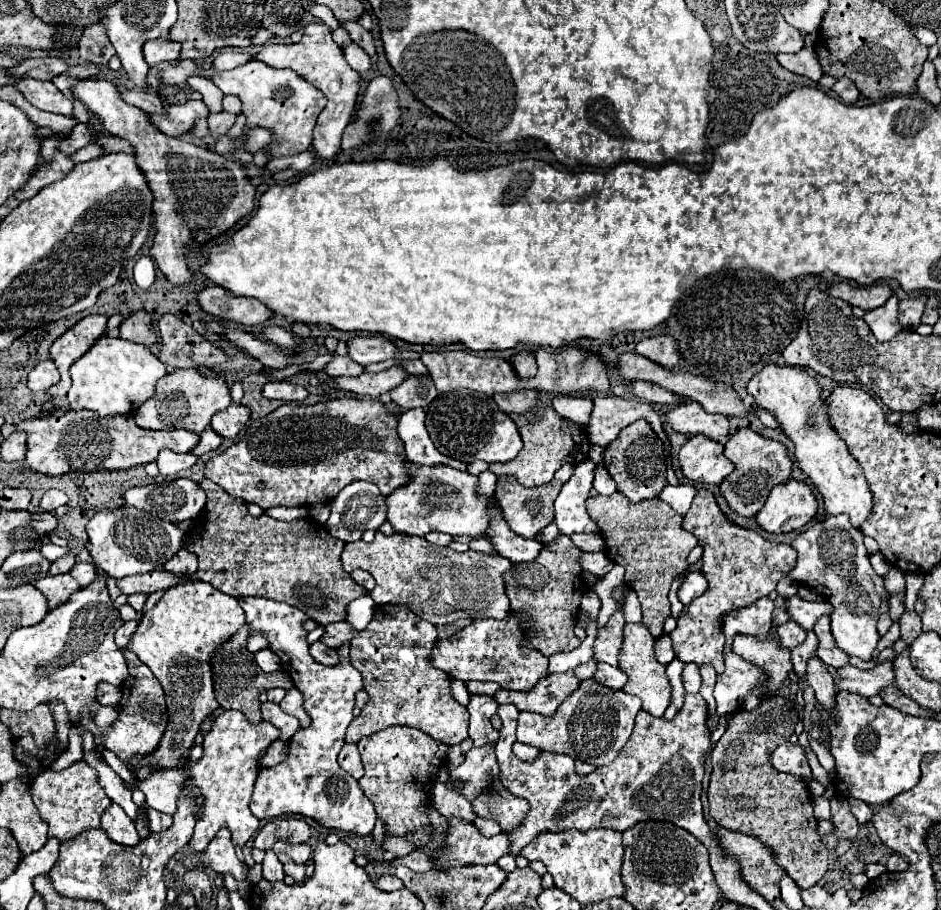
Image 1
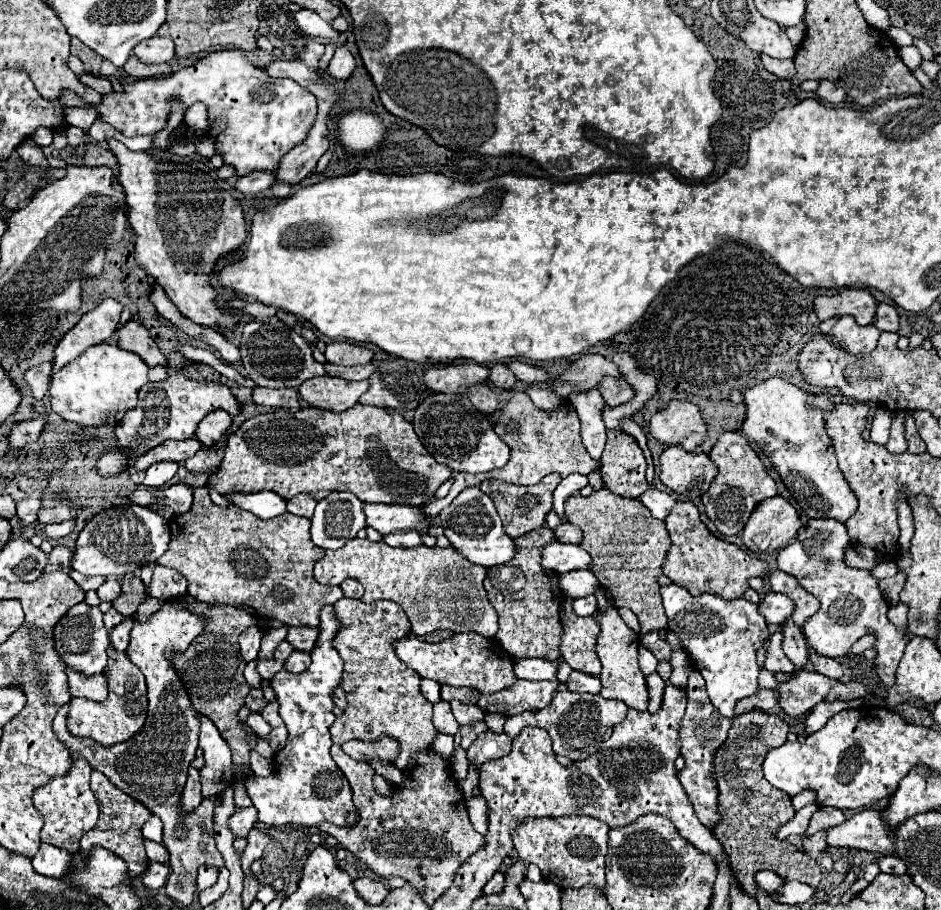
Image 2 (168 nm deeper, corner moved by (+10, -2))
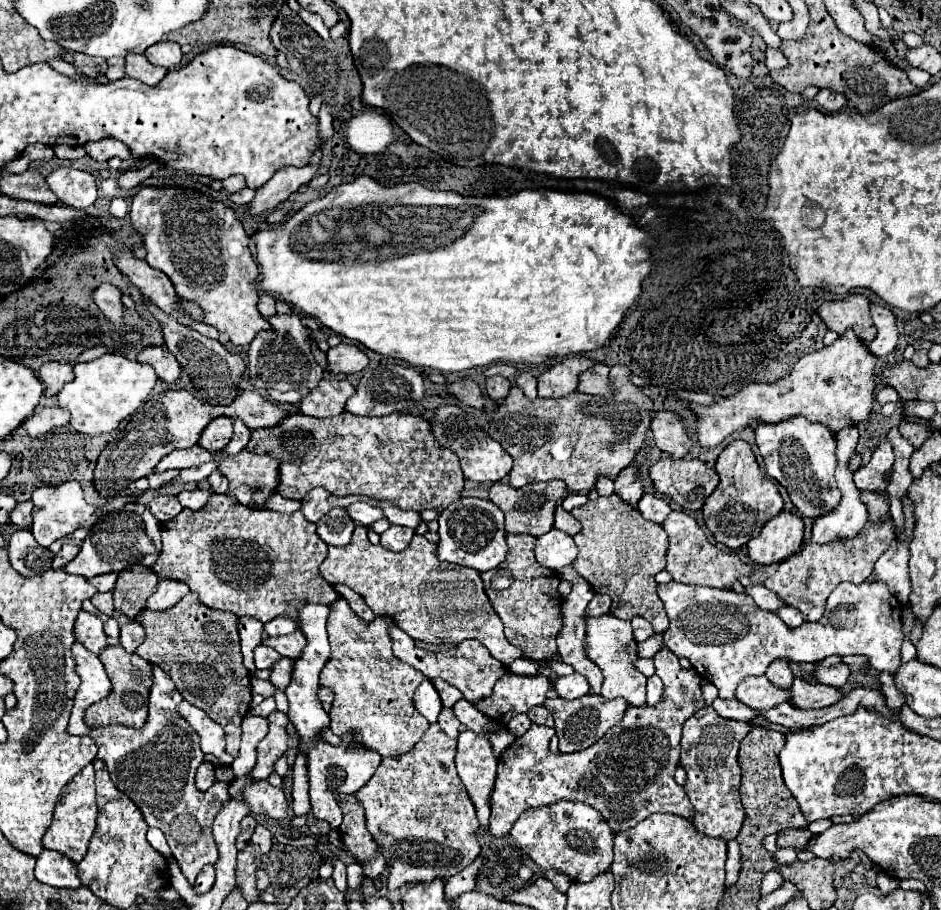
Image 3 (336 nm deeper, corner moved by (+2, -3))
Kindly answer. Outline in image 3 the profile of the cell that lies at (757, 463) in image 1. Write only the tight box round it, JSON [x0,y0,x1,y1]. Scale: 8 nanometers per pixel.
[703,440,783,550]

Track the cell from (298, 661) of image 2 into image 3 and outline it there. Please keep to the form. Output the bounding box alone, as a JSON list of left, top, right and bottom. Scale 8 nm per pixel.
[269,658,295,691]

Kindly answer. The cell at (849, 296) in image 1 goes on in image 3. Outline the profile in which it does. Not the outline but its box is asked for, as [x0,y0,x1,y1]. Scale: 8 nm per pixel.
[819,294,877,342]

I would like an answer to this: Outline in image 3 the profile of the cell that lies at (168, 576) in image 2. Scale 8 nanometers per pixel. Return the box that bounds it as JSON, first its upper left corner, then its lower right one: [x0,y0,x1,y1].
[147,576,191,610]

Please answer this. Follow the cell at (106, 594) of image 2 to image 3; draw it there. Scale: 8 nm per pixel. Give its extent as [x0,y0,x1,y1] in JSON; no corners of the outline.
[91,592,115,616]

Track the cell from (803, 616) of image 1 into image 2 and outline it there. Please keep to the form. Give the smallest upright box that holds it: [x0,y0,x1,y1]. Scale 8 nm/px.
[757,591,793,625]

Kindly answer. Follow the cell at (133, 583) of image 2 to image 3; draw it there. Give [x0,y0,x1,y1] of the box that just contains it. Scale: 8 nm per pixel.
[113,564,159,618]

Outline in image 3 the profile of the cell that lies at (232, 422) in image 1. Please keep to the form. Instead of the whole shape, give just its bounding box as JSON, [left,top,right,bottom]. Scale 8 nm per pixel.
[199,416,233,452]

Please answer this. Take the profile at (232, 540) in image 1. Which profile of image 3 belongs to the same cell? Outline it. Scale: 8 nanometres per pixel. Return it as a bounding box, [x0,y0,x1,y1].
[153,494,341,626]

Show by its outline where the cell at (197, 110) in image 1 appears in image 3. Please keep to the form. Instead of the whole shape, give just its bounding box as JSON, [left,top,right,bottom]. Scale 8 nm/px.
[85,138,131,162]

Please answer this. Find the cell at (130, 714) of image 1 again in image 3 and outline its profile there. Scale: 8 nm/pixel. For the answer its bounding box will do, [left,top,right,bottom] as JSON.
[85,646,153,728]

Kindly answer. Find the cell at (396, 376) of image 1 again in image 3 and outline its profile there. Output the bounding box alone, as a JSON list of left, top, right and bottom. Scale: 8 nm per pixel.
[299,380,355,418]

